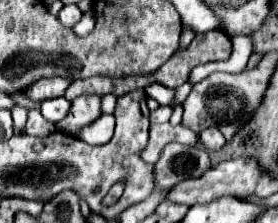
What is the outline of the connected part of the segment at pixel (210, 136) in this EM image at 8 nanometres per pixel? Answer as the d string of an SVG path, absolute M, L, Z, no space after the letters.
M209 127L209 129L201 131L199 139L205 145L205 149L209 149L209 151L217 151L217 149L221 149L225 145L225 137L217 127Z

